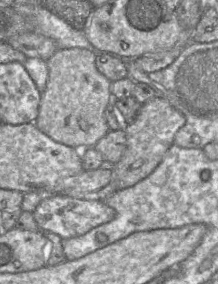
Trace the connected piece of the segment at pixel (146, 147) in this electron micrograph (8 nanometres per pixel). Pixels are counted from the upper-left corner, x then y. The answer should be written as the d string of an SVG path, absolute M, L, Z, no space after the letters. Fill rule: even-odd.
M155 96L141 105L135 120L124 125L127 148L112 168L116 191L131 187L150 175L163 160L174 143L177 131L186 123L185 116L164 98Z

